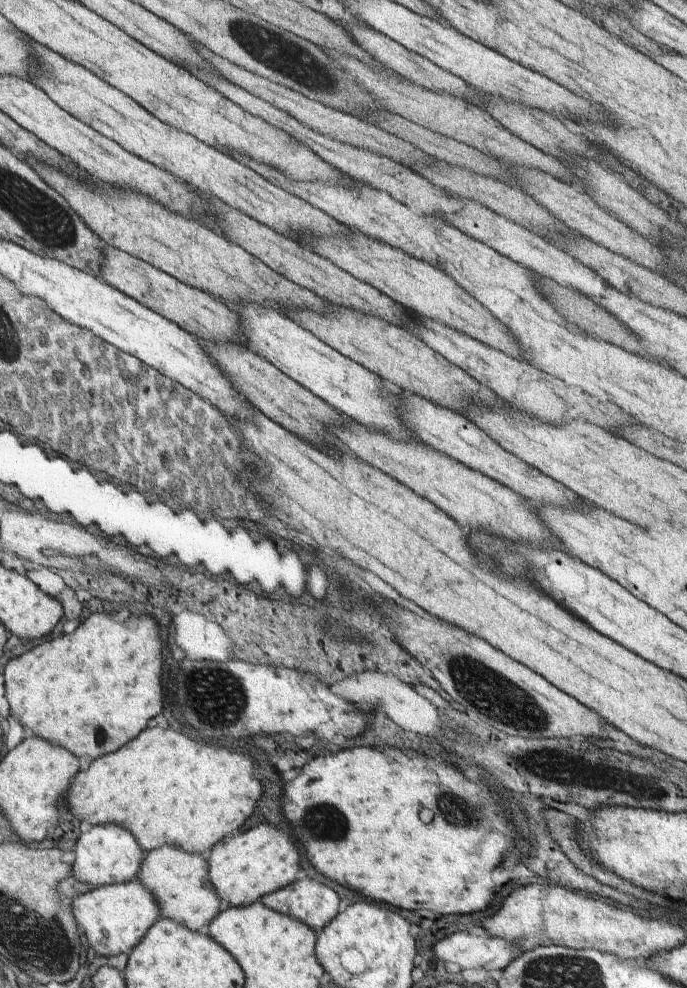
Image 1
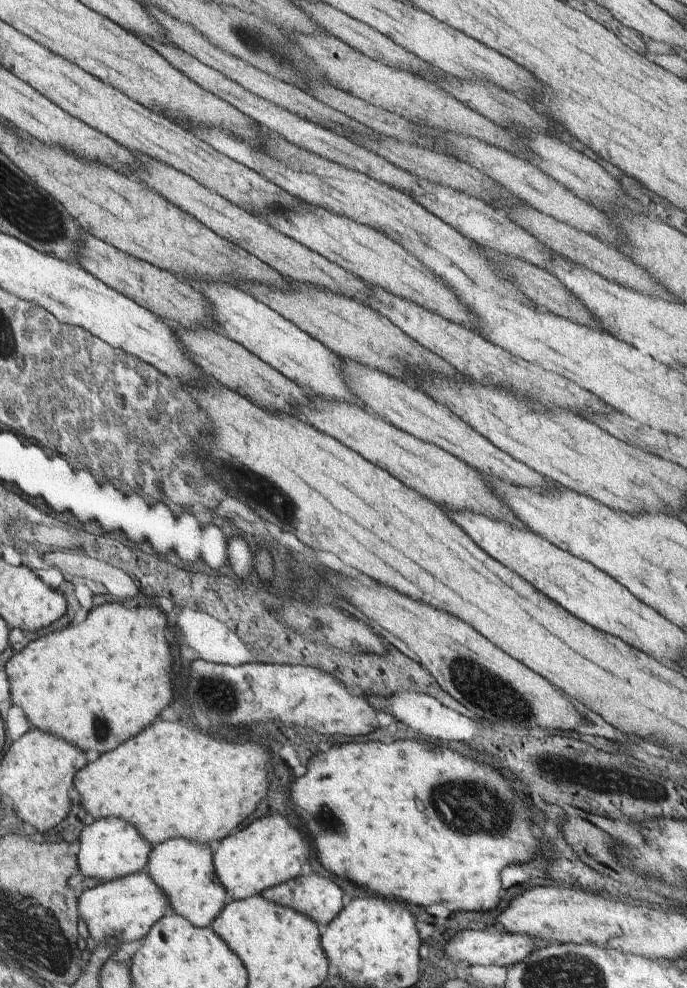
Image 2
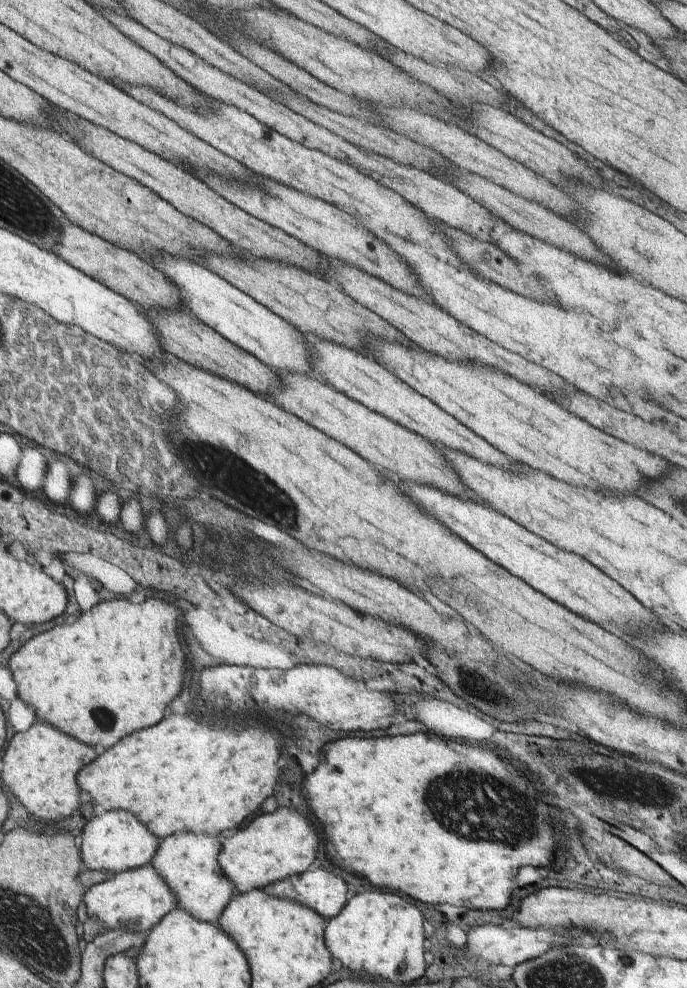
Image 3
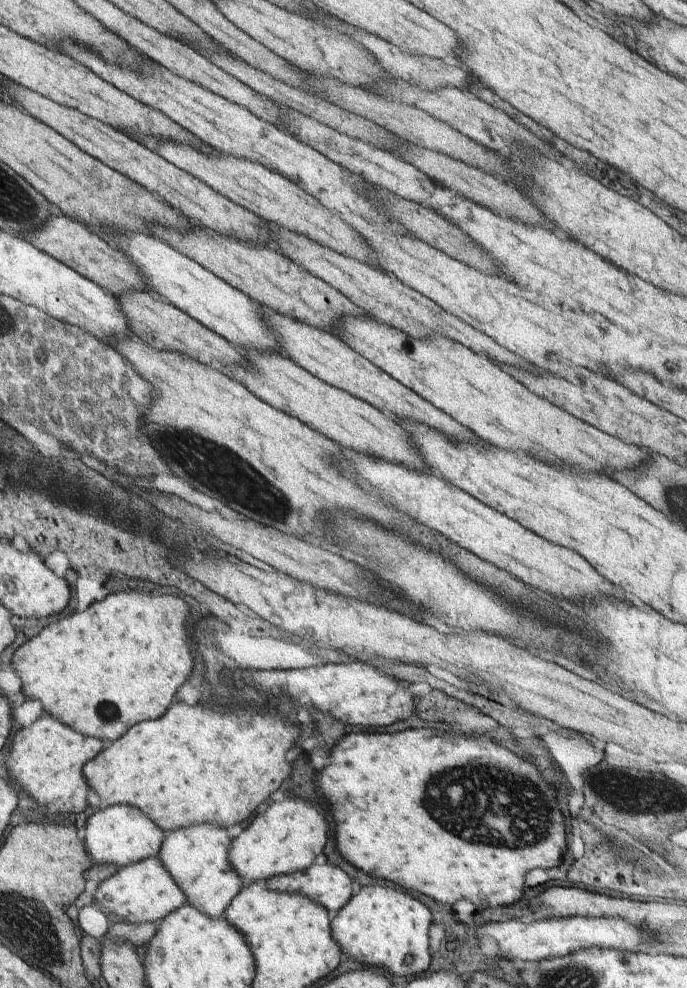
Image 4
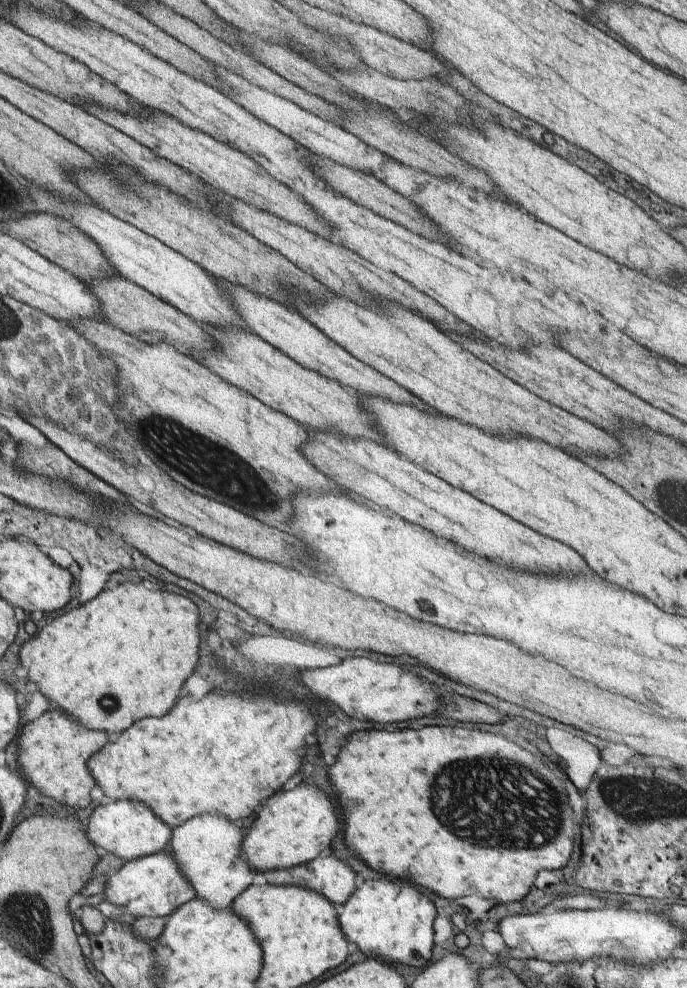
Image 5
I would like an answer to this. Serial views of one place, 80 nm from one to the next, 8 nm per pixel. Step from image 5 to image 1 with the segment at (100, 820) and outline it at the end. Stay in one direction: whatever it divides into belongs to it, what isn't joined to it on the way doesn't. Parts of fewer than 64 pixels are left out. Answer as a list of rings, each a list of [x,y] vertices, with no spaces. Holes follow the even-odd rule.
[[[96,825],[88,832],[82,832],[75,845],[76,857],[71,870],[73,877],[92,887],[114,883],[127,883],[139,874],[146,856],[135,836],[120,825]]]

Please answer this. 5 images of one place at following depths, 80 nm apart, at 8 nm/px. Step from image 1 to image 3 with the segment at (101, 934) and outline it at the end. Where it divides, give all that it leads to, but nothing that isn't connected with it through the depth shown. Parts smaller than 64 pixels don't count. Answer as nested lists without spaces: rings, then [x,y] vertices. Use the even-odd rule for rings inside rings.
[[[150,864],[116,873],[114,878],[90,887],[84,894],[84,904],[87,914],[101,921],[106,930],[124,928],[148,934],[154,925],[177,908],[178,896]]]

